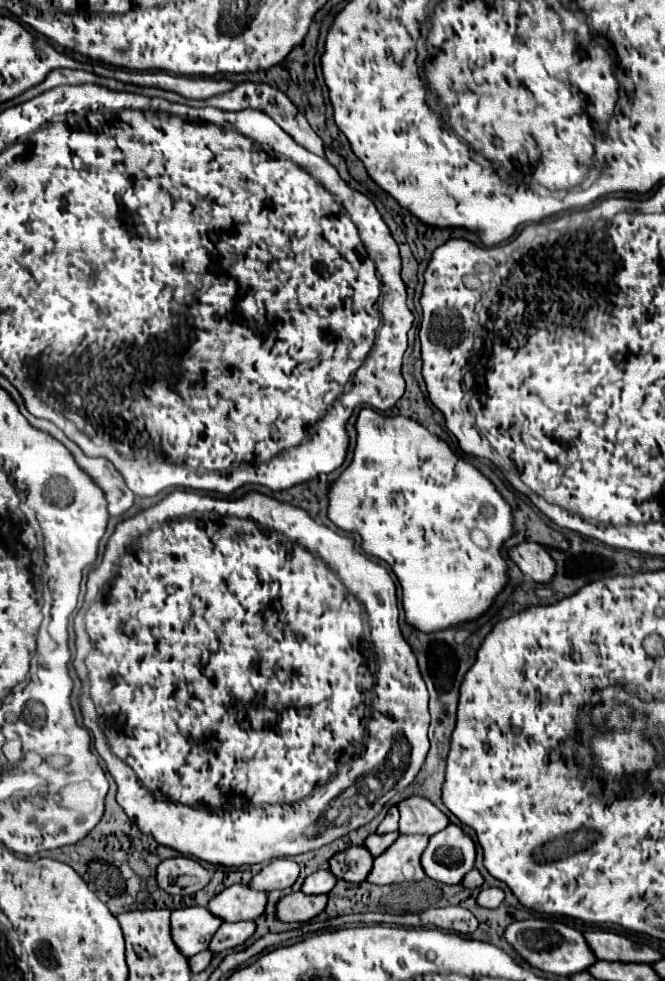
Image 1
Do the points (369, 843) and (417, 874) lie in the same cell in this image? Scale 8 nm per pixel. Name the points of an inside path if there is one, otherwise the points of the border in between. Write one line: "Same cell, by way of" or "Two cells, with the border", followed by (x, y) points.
Two cells, with the border (374, 858), (378, 857), (381, 853), (383, 853), (385, 849), (388, 849), (389, 845), (392, 845), (392, 842), (395, 842), (395, 839), (400, 834)

